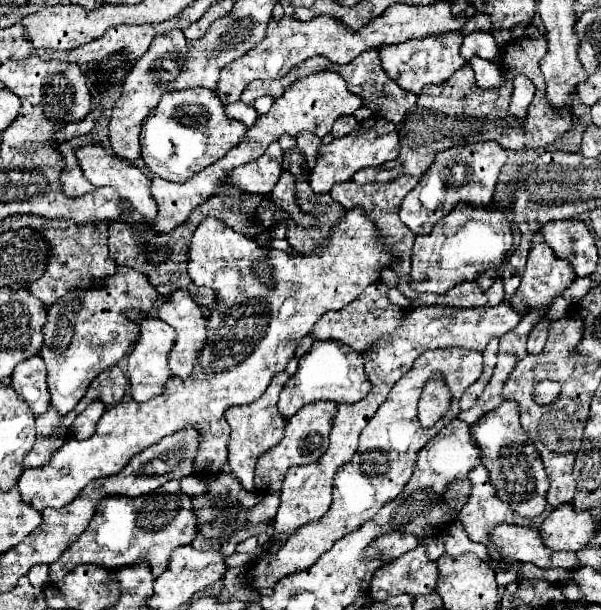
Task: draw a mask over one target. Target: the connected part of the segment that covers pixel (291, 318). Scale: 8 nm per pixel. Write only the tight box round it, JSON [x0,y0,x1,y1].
[17,206,397,510]

